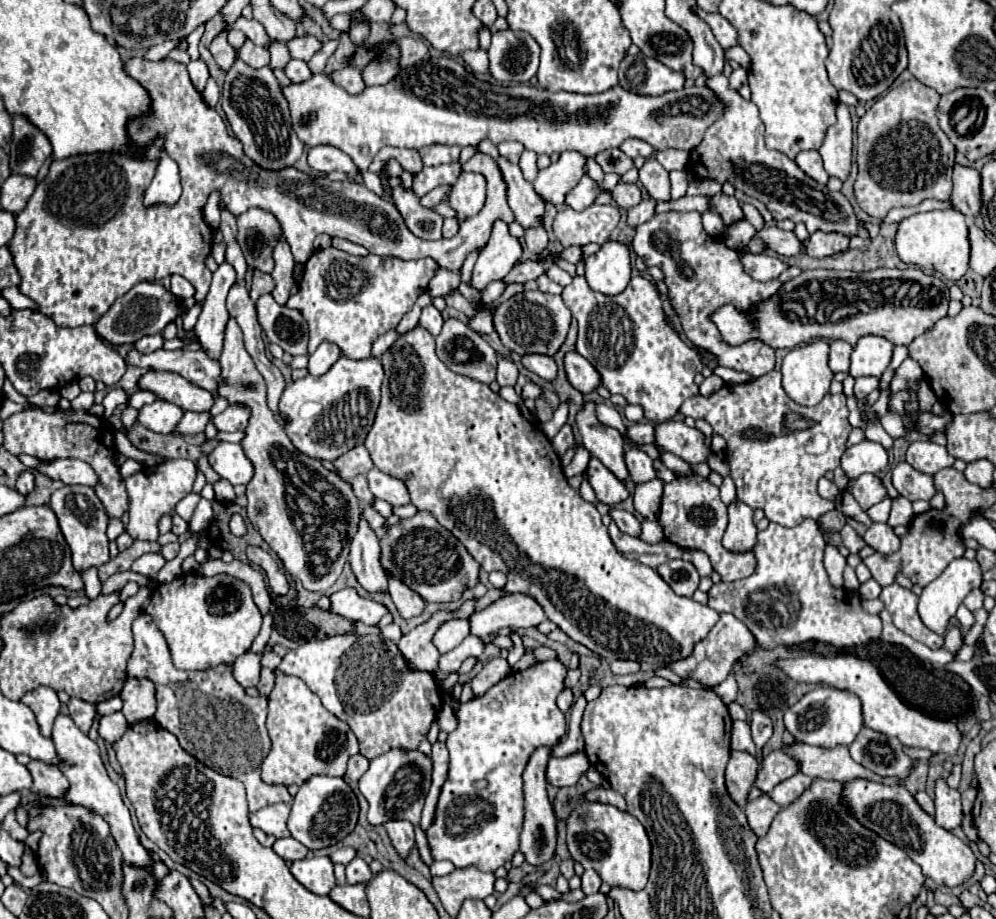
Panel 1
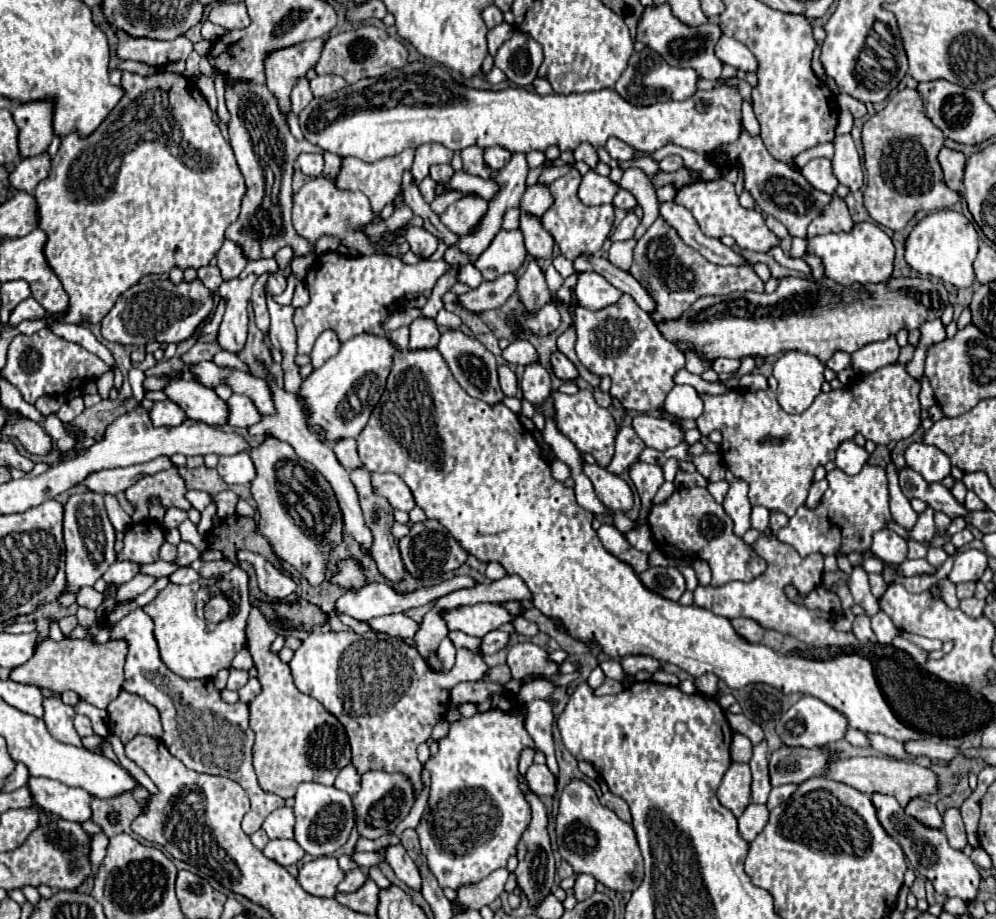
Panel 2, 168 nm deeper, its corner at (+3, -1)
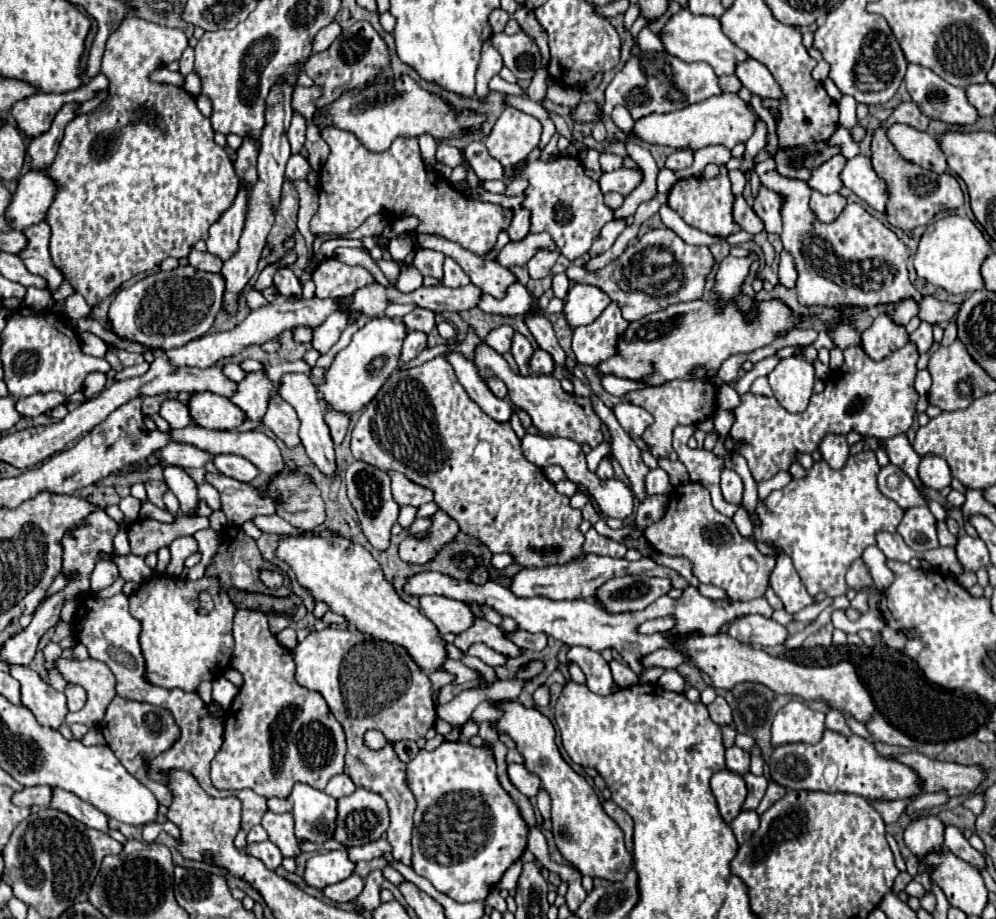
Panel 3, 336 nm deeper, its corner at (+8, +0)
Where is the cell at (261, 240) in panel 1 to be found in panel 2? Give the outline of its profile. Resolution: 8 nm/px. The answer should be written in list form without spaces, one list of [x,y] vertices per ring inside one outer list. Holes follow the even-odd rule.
[[[234,84],[234,88],[226,88],[226,108],[230,112],[230,144],[248,186],[238,220],[226,228],[226,240],[234,240],[246,252],[246,260],[272,258],[284,246],[290,246],[296,254],[310,252],[310,244],[294,232],[290,222],[292,168],[302,152],[322,150],[292,136],[288,120],[266,84]]]

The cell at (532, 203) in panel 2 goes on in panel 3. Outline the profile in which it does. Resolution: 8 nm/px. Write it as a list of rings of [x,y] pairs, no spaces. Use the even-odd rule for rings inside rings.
[[[523,207],[515,209],[515,215],[513,215],[513,221],[511,221],[511,227],[509,227],[509,239],[511,241],[521,241],[525,239],[525,235],[529,233],[529,217],[531,213]]]

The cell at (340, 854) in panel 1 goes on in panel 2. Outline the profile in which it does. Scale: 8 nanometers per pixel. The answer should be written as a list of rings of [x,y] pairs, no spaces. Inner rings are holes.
[[[354,852],[352,854],[352,862],[356,862],[356,866],[374,866],[380,862],[380,854],[374,854],[374,852]]]

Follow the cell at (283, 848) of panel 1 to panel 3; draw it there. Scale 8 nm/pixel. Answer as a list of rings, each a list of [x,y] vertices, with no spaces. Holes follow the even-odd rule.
[[[263,841],[263,843],[249,843],[245,849],[249,855],[261,859],[265,863],[267,869],[277,869],[283,861],[283,855],[279,851],[277,845],[273,845],[271,841]]]

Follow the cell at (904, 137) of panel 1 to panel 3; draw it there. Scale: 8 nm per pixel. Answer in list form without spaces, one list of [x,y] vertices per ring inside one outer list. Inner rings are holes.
[[[911,101],[911,103],[903,103],[899,105],[887,121],[883,122],[879,131],[873,137],[873,169],[877,171],[877,175],[881,175],[889,187],[889,205],[887,205],[887,221],[893,227],[899,227],[903,231],[915,229],[919,225],[925,225],[933,219],[933,215],[937,215],[943,209],[959,209],[963,205],[963,191],[957,183],[957,179],[953,175],[939,175],[933,171],[927,171],[919,165],[913,165],[905,159],[901,159],[901,155],[895,151],[895,147],[891,145],[891,141],[887,139],[886,131],[893,123],[903,123],[914,126],[920,131],[925,131],[929,124],[929,118],[926,117]]]

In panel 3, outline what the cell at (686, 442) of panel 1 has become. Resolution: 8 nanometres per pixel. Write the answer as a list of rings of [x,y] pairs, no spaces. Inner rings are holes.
[[[621,401],[619,405],[615,405],[613,409],[619,425],[631,435],[631,439],[637,439],[643,435],[643,431],[653,423],[651,413],[647,413],[645,409],[633,405],[633,403],[625,403]]]

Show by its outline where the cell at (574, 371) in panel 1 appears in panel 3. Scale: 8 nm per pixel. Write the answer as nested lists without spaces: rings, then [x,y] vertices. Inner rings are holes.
[[[535,349],[533,355],[531,355],[531,359],[529,359],[529,367],[531,367],[533,373],[551,375],[555,363],[553,363],[553,359],[551,359],[551,355],[549,355],[547,351],[543,351],[543,349]]]

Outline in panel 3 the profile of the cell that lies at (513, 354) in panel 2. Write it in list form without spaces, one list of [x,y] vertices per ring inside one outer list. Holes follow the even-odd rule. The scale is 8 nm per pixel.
[[[501,325],[489,331],[489,335],[485,337],[485,343],[491,345],[497,353],[507,353],[511,349],[511,337],[513,337],[513,327]]]

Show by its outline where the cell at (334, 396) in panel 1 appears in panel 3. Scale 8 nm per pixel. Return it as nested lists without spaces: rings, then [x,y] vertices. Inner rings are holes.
[[[373,317],[369,319],[351,339],[351,343],[337,353],[331,367],[325,373],[325,381],[319,385],[323,393],[323,401],[331,405],[339,413],[353,415],[361,411],[381,389],[381,385],[389,379],[389,375],[399,367],[401,343],[407,335],[407,327],[403,321],[395,321],[391,317]]]

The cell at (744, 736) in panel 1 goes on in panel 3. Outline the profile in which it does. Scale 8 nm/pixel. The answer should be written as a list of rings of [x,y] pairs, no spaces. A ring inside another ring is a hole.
[[[735,745],[727,749],[725,761],[727,761],[727,769],[737,775],[745,775],[749,771],[749,753],[735,747]]]

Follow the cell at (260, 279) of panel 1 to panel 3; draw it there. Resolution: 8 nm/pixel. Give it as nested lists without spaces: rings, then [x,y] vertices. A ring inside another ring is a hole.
[[[279,269],[273,277],[273,285],[277,287],[277,291],[285,297],[297,297],[301,299],[301,293],[303,293],[303,283],[299,281],[299,277],[291,271],[291,269]]]

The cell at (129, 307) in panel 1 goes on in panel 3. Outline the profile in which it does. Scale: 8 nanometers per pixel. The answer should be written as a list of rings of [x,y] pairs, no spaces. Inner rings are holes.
[[[191,265],[177,267],[169,273],[159,271],[119,291],[109,307],[109,321],[113,333],[129,341],[155,349],[183,347],[211,329],[223,307],[223,291],[225,279],[221,273],[199,271]]]

